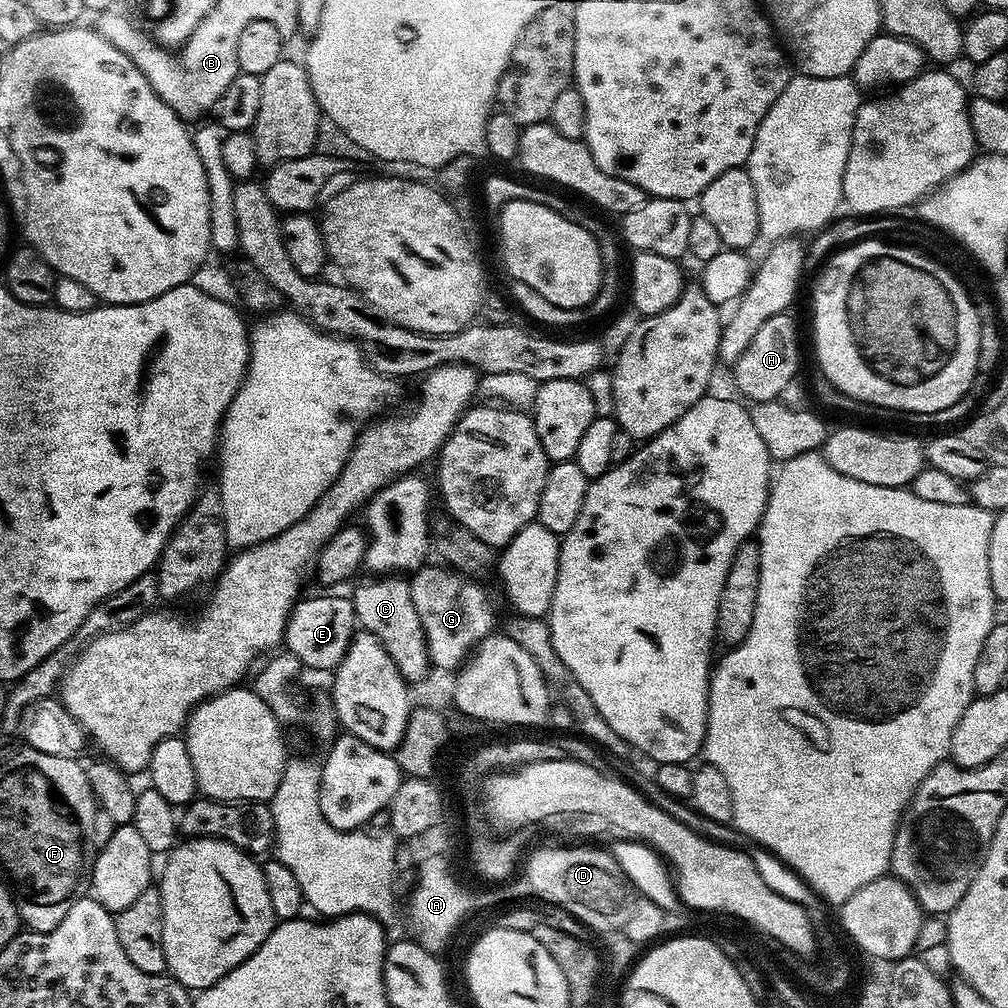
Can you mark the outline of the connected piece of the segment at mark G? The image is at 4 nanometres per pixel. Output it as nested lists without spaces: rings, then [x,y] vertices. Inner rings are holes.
[[[425,566],[411,577],[412,597],[414,598],[414,610],[418,610],[418,618],[422,622],[422,630],[426,634],[426,646],[428,647],[428,659],[433,665],[440,668],[452,668],[456,670],[463,665],[466,657],[475,649],[481,640],[493,635],[496,624],[496,612],[484,593],[484,588],[475,579],[469,578],[463,572],[457,572],[447,566],[432,568]]]

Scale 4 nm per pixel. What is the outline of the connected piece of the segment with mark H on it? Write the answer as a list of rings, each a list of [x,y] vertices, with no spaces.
[[[785,314],[770,318],[770,322],[765,322],[762,330],[758,330],[754,342],[746,346],[746,354],[738,358],[734,366],[736,388],[745,401],[759,402],[783,397],[788,383],[795,378],[796,367],[800,364],[800,336],[796,333],[796,324],[790,317],[791,315]]]

